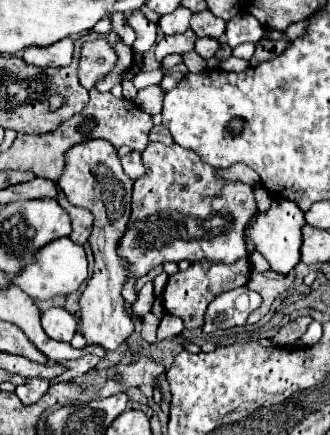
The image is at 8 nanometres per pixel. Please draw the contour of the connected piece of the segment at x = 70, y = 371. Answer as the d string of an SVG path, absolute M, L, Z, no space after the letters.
M91 358L91 360L63 360L63 362L57 362L57 364L65 364L65 372L63 376L57 376L57 380L51 380L49 384L57 384L57 382L67 382L67 380L73 380L73 378L79 378L83 376L85 372L89 372L91 368L95 368L99 364L99 358Z

